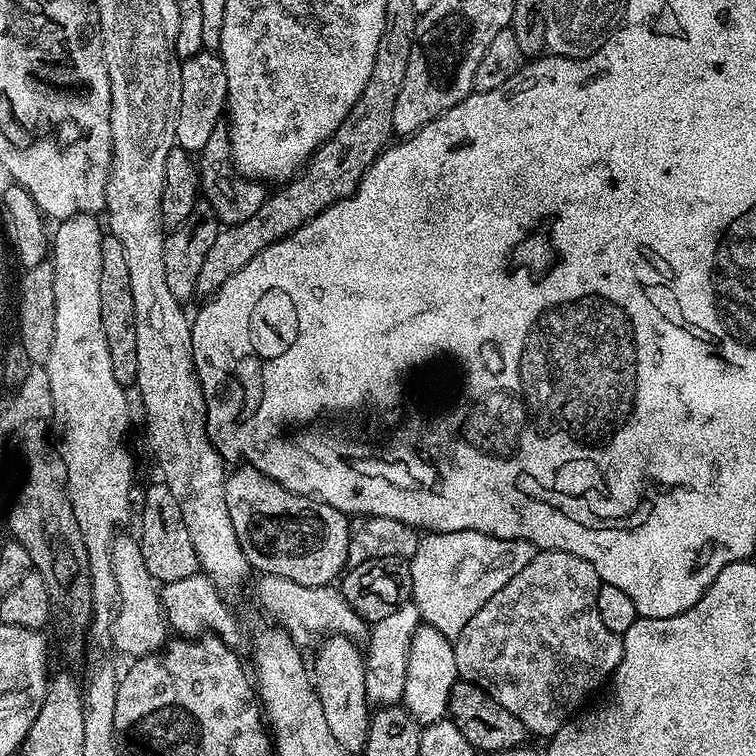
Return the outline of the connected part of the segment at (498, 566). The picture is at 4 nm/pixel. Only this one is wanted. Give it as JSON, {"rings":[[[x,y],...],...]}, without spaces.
{"rings":[[[448,531],[425,535],[418,544],[414,555],[409,559],[411,566],[411,599],[419,610],[421,617],[429,625],[433,625],[450,638],[459,635],[466,622],[470,620],[485,605],[494,598],[522,566],[526,566],[538,549],[529,540],[503,540],[482,534],[481,531]]]}

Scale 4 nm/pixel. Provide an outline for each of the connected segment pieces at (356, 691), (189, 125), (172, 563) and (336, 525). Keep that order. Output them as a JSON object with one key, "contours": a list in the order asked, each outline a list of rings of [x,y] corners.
{"contours":[[[[332,634],[327,639],[316,656],[316,668],[314,664],[316,696],[322,702],[330,730],[334,730],[334,738],[338,738],[340,745],[350,754],[356,754],[364,747],[370,721],[364,673],[366,656],[361,649],[360,652],[356,649],[357,641],[346,635]]],[[[201,50],[193,56],[183,57],[178,68],[178,103],[174,108],[176,125],[175,147],[184,148],[190,154],[203,152],[210,134],[221,123],[222,113],[226,108],[228,91],[224,63],[212,50]]],[[[163,482],[150,485],[144,496],[144,517],[140,520],[138,541],[146,570],[154,581],[165,586],[197,575],[200,559],[194,542],[190,540],[190,530],[186,530],[180,501]]],[[[251,466],[252,468],[240,468],[236,473],[229,475],[224,482],[224,489],[226,490],[226,510],[230,510],[230,522],[234,526],[236,535],[243,538],[252,548],[261,556],[260,564],[265,568],[265,573],[281,576],[284,579],[289,579],[291,582],[296,582],[300,586],[306,587],[322,587],[324,585],[331,585],[345,571],[348,561],[348,547],[351,544],[353,534],[353,525],[348,525],[349,517],[345,513],[340,512],[334,506],[324,503],[322,500],[315,499],[307,494],[297,494],[290,492],[283,488],[282,485],[277,484],[270,476],[264,475],[259,467]]]]}

